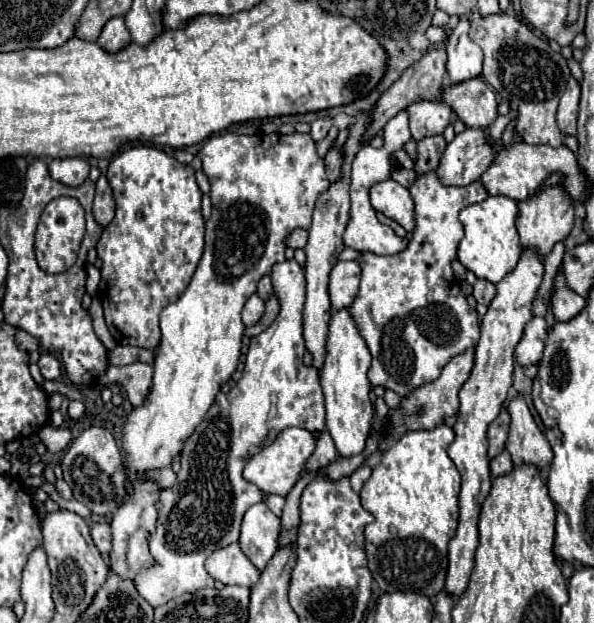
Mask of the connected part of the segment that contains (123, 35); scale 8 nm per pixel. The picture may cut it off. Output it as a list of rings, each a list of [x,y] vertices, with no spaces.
[[[121,16],[111,18],[111,20],[105,24],[105,28],[103,28],[103,32],[101,32],[99,40],[97,40],[97,44],[99,44],[103,50],[107,50],[107,52],[119,52],[119,50],[123,50],[129,42],[131,42],[131,36],[129,36],[129,30],[127,30],[127,26],[125,26],[125,22],[123,22]]]

